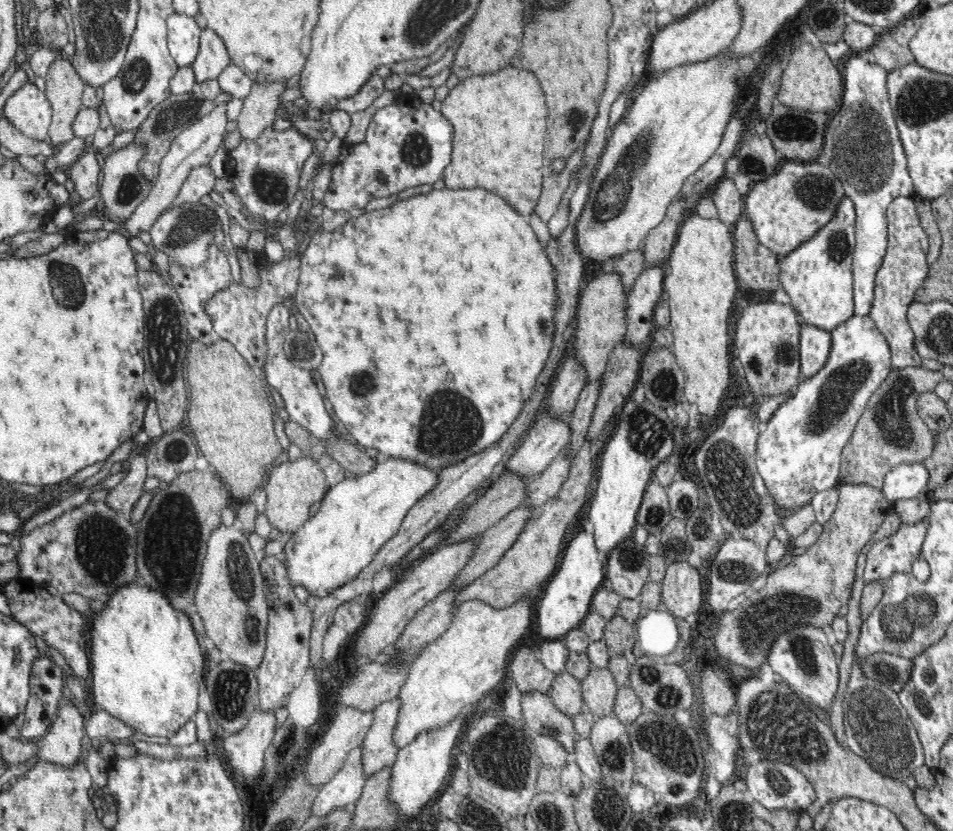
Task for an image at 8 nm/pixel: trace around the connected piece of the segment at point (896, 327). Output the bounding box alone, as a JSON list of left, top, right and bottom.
[870,197,928,369]

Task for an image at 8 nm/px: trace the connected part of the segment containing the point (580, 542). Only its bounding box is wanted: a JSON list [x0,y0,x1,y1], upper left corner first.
[537,520,605,642]

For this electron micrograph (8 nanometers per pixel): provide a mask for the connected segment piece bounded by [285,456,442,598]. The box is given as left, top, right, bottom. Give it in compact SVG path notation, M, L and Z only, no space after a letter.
M379 457L372 471L366 475L350 476L329 488L321 500L318 511L292 533L285 545L286 572L291 586L304 586L315 598L328 596L334 588L344 586L354 580L374 558L374 554L386 544L402 524L408 509L440 482L440 472L434 473L422 464L416 464L405 458Z

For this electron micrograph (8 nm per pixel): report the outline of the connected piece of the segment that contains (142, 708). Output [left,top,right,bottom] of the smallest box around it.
[88,580,204,737]

